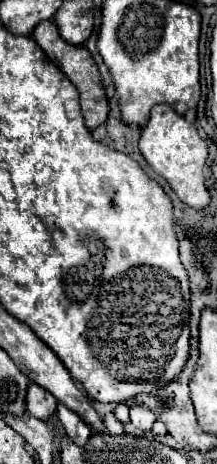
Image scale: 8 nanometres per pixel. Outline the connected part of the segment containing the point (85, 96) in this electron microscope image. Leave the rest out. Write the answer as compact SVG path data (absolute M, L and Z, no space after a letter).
M42 21L32 37L36 39L36 43L42 47L42 51L52 59L56 61L56 65L64 71L64 75L78 87L80 91L80 105L82 105L82 115L86 119L86 127L88 129L96 129L100 125L106 123L108 119L108 113L110 113L110 105L108 105L108 97L106 97L106 91L104 91L104 85L102 85L102 79L100 79L100 73L98 73L98 67L92 59L92 55L88 53L88 49L84 45L70 45L66 43L60 33L58 33L58 27L54 25L54 21Z

